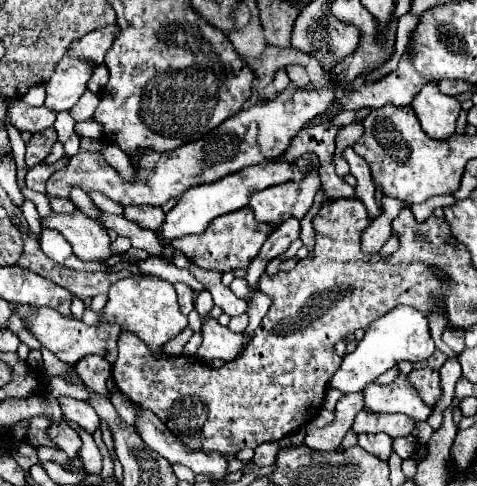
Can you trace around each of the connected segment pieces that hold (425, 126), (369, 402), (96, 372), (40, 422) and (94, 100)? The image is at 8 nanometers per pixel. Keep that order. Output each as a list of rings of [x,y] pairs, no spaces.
[[[436,82],[426,84],[412,108],[420,120],[422,130],[434,140],[448,140],[456,130],[456,120],[460,114],[460,102],[452,96],[438,92]]]
[[[410,362],[398,364],[398,378],[386,386],[368,384],[364,388],[366,408],[372,412],[402,412],[412,420],[428,420],[434,406],[428,406],[420,400],[420,394],[408,382],[408,374],[412,372]]]
[[[86,356],[84,360],[80,360],[76,364],[76,370],[78,370],[80,380],[84,380],[84,384],[86,384],[86,388],[90,392],[100,392],[104,396],[110,396],[108,388],[106,388],[106,380],[110,376],[112,366],[104,358],[100,358],[100,356]]]
[[[34,416],[28,420],[28,432],[24,436],[24,442],[28,442],[32,448],[40,448],[40,446],[48,446],[48,448],[58,448],[50,438],[48,438],[48,428],[50,428],[50,420],[44,416]]]
[[[86,90],[86,92],[82,94],[82,98],[76,102],[76,106],[72,106],[70,116],[72,116],[76,122],[84,122],[84,120],[92,118],[92,114],[94,114],[94,110],[96,110],[98,102],[100,102],[98,94],[94,94],[94,92]]]

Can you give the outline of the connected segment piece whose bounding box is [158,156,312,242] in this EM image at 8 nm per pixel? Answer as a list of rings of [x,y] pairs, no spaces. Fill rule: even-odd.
[[[278,156],[278,158],[264,160],[262,164],[242,168],[240,172],[228,174],[212,184],[198,184],[196,188],[190,188],[180,196],[180,202],[166,214],[166,222],[158,230],[158,234],[170,242],[170,240],[186,236],[186,234],[204,232],[208,228],[208,222],[212,222],[216,216],[222,216],[222,214],[234,212],[236,208],[248,206],[248,200],[254,192],[260,192],[268,186],[284,184],[284,182],[300,182],[310,170],[312,170],[310,166],[306,170],[302,170],[296,166],[296,160],[286,160],[284,156]]]

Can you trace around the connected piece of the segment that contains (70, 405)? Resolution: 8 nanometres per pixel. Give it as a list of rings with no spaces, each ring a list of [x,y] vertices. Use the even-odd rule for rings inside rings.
[[[60,398],[58,402],[62,406],[64,416],[70,418],[72,422],[76,422],[88,434],[94,434],[100,428],[100,418],[96,416],[94,408],[88,402],[80,402],[74,398]]]

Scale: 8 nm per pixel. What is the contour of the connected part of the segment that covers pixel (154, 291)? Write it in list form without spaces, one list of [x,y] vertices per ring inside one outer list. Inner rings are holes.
[[[130,276],[114,282],[108,290],[108,302],[100,310],[100,324],[118,324],[122,332],[134,332],[154,354],[162,354],[162,346],[188,326],[188,318],[180,312],[174,286],[158,276]]]

